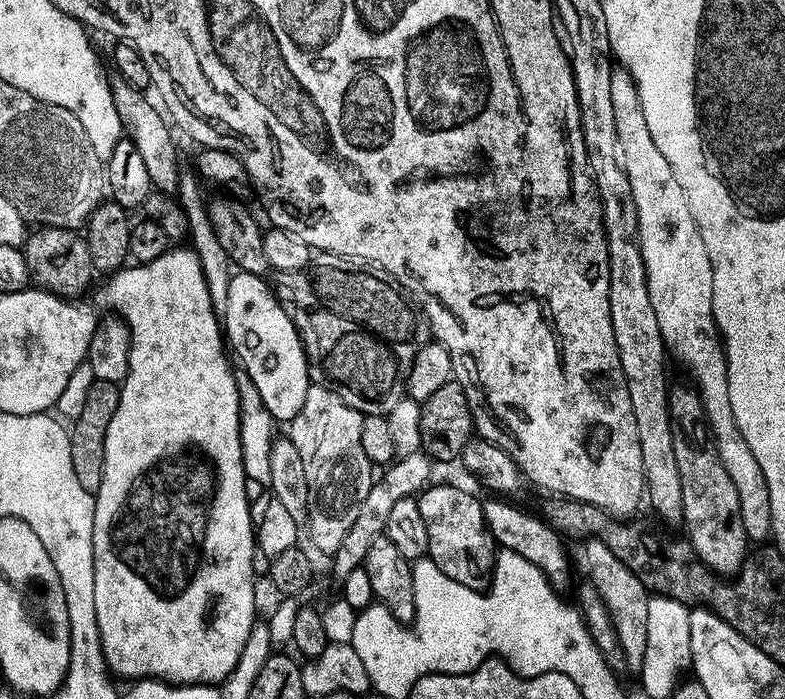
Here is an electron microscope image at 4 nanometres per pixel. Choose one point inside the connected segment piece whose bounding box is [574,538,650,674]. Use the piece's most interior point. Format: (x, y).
(625, 597)

